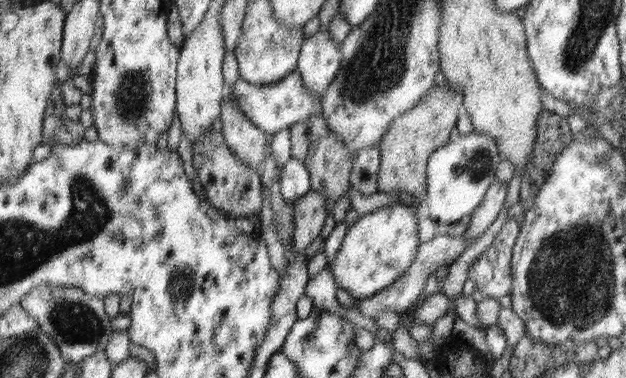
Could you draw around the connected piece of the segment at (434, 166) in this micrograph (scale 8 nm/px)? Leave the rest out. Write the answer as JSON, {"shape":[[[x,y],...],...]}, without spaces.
{"shape":[[[474,132],[453,135],[450,142],[438,148],[429,160],[428,189],[423,201],[429,207],[430,217],[442,224],[470,219],[484,200],[492,182],[497,179],[501,161],[501,152],[495,137]]]}

